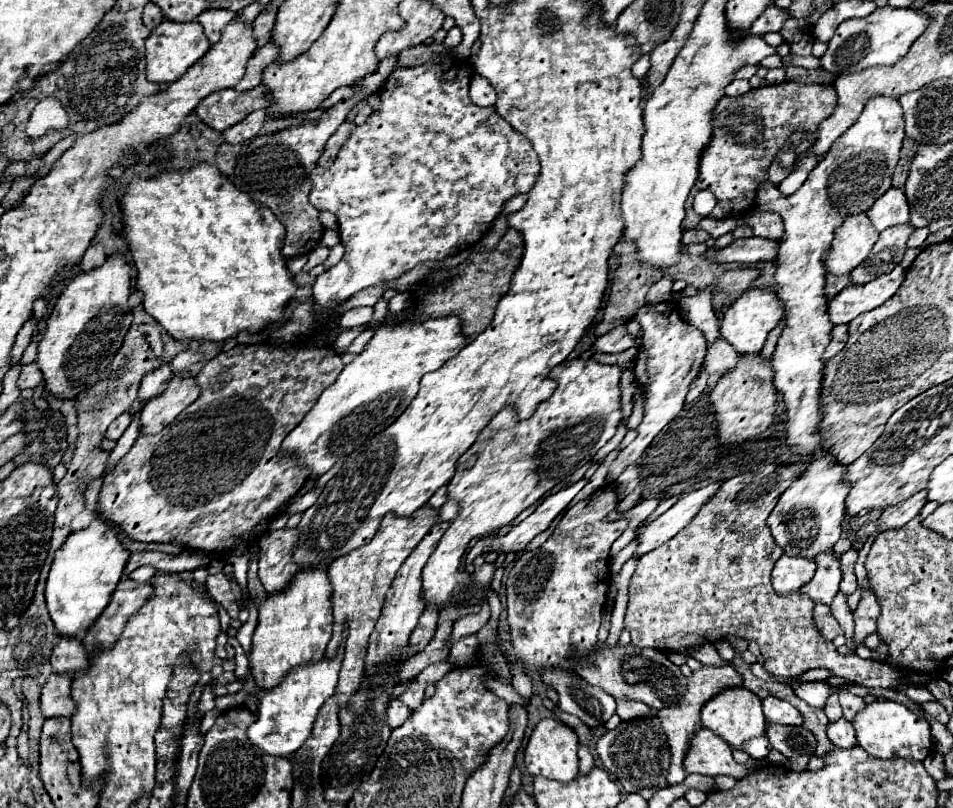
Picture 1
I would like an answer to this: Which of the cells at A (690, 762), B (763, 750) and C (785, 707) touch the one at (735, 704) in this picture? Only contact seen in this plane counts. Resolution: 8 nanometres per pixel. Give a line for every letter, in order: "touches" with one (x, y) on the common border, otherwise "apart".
A: touches (718, 735)
B: touches (750, 739)
C: touches (763, 711)

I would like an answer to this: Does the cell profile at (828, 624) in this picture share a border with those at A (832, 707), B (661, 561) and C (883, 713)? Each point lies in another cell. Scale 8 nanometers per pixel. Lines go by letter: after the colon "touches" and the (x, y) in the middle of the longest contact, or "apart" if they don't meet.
A: apart
B: touches (816, 625)
C: apart

